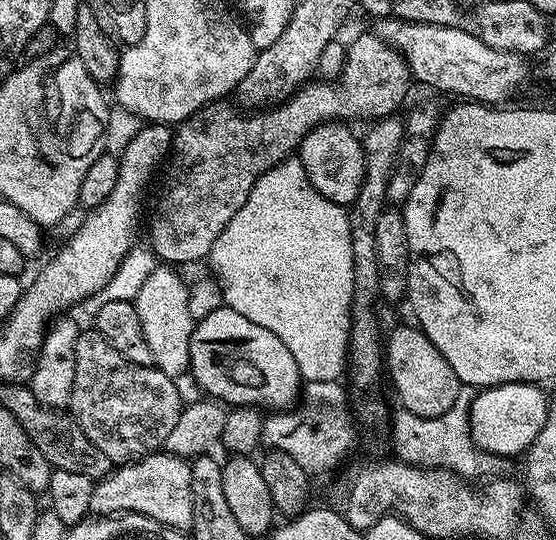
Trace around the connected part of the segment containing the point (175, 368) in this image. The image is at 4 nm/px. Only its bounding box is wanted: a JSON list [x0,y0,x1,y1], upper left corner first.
[133,266,197,378]

